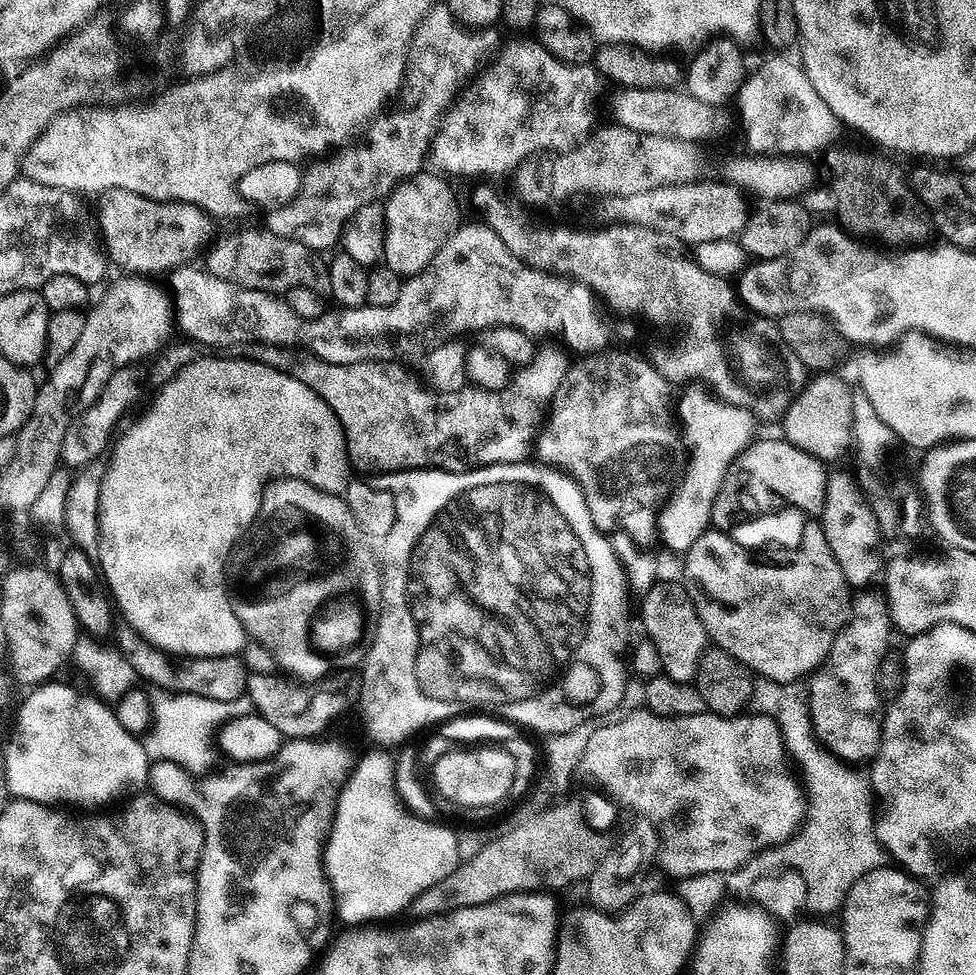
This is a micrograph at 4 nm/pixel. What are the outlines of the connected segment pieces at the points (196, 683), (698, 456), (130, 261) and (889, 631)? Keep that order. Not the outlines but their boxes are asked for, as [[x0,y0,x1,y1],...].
[[114,626,250,702],[658,391,754,554],[98,188,214,274],[807,590,894,762]]

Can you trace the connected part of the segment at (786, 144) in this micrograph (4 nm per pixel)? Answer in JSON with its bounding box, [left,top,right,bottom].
[738,47,842,156]

